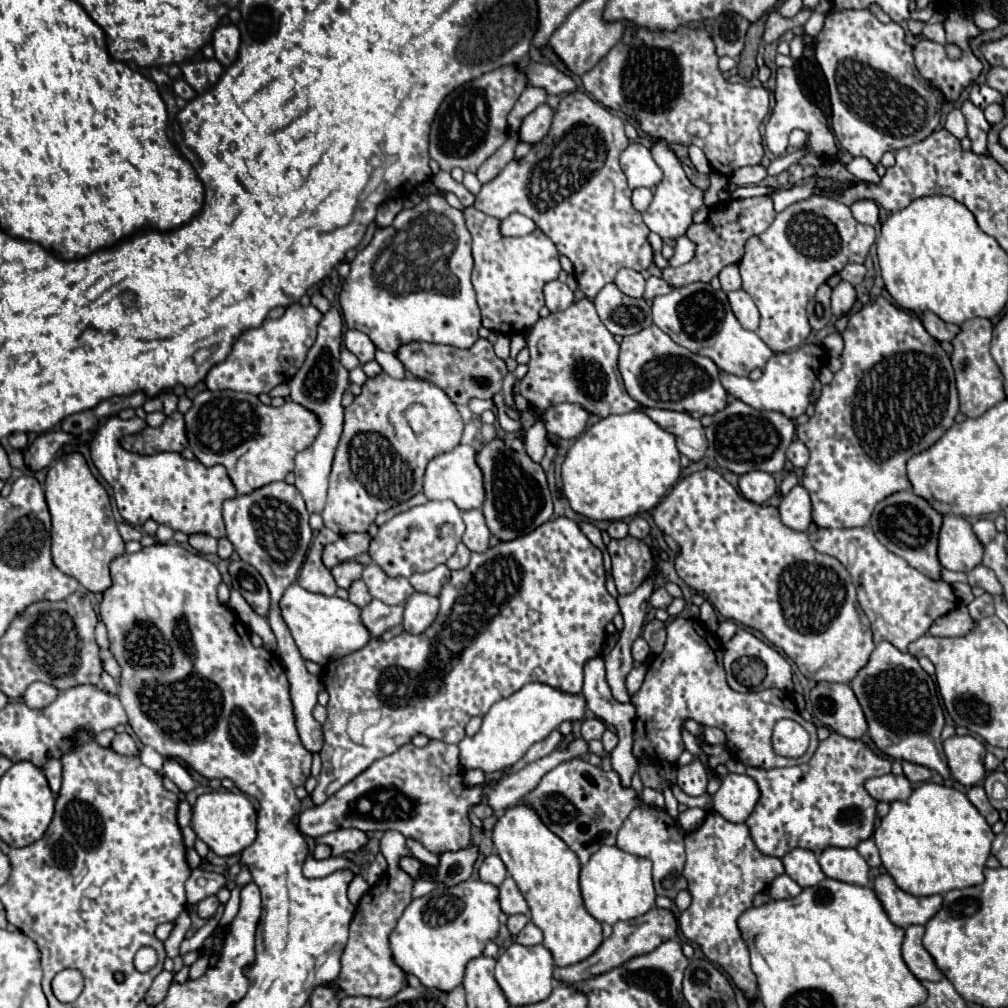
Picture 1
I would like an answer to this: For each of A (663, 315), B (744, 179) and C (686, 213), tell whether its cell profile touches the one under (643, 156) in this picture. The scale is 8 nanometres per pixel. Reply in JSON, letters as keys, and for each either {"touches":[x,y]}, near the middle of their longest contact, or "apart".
{"A":"apart","B":"apart","C":{"touches":[657,166]}}

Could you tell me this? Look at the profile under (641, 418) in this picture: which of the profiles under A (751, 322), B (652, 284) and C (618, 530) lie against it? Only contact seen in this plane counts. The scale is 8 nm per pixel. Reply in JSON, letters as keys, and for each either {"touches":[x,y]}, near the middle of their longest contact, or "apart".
{"A":"apart","B":"apart","C":{"touches":[617,520]}}

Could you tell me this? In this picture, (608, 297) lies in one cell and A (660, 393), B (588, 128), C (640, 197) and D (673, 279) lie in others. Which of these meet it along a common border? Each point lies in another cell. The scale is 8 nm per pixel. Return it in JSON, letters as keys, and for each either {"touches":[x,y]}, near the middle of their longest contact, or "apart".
{"A":{"touches":[639,331]},"B":{"touches":[601,289]},"C":"apart","D":"apart"}

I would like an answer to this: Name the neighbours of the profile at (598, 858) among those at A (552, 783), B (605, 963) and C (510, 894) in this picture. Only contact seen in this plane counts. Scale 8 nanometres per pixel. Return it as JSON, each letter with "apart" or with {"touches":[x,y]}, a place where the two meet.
{"A":{"touches":[597,850]},"B":{"touches":[635,917]},"C":"apart"}

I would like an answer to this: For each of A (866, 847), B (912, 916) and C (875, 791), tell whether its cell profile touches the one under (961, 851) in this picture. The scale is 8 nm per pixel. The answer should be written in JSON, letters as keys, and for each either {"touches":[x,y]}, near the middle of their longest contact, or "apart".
{"A":{"touches":[877,849]},"B":{"touches":[909,892]},"C":{"touches":[901,799]}}

